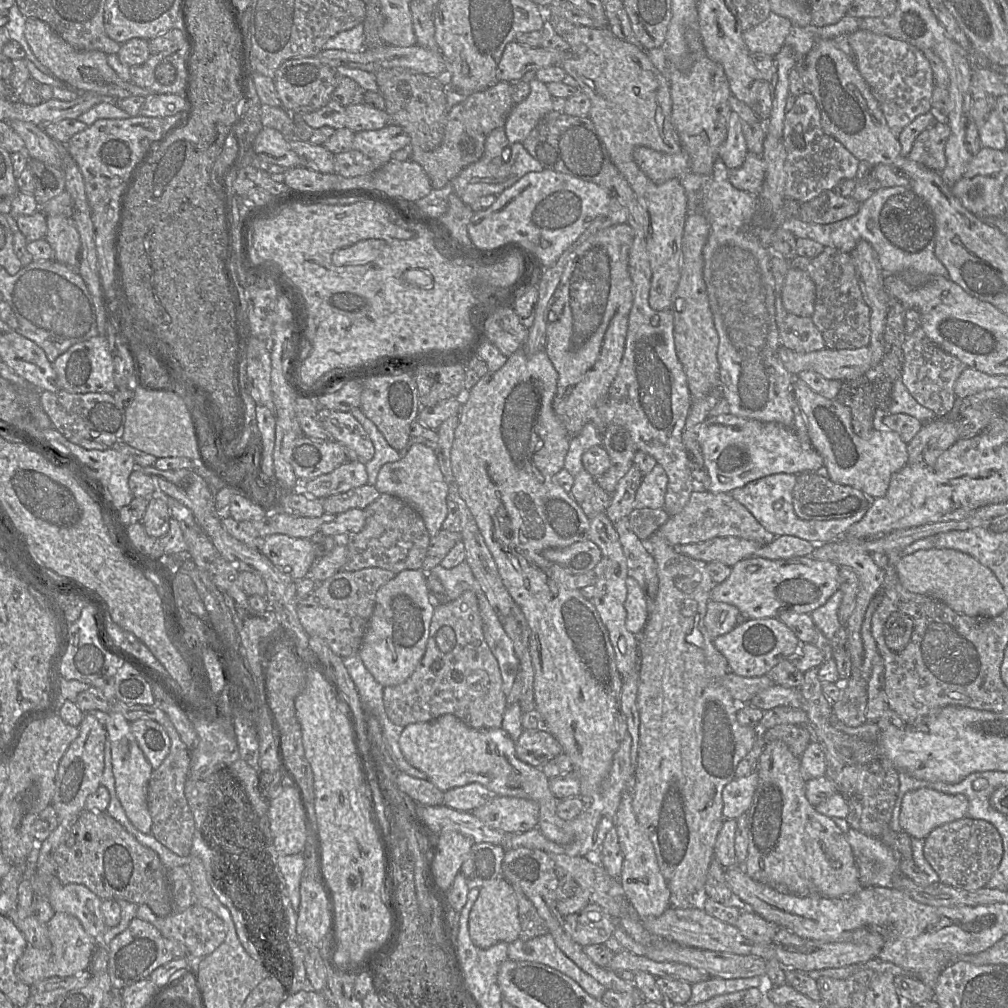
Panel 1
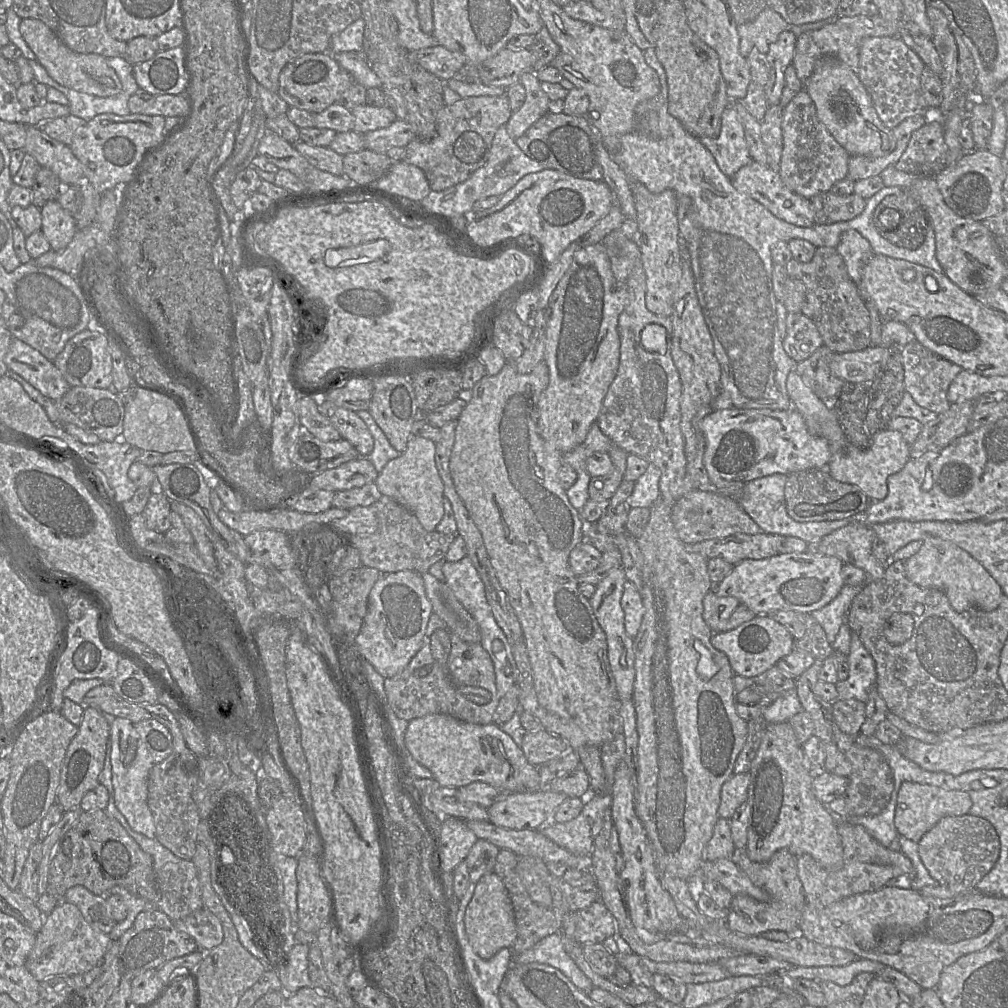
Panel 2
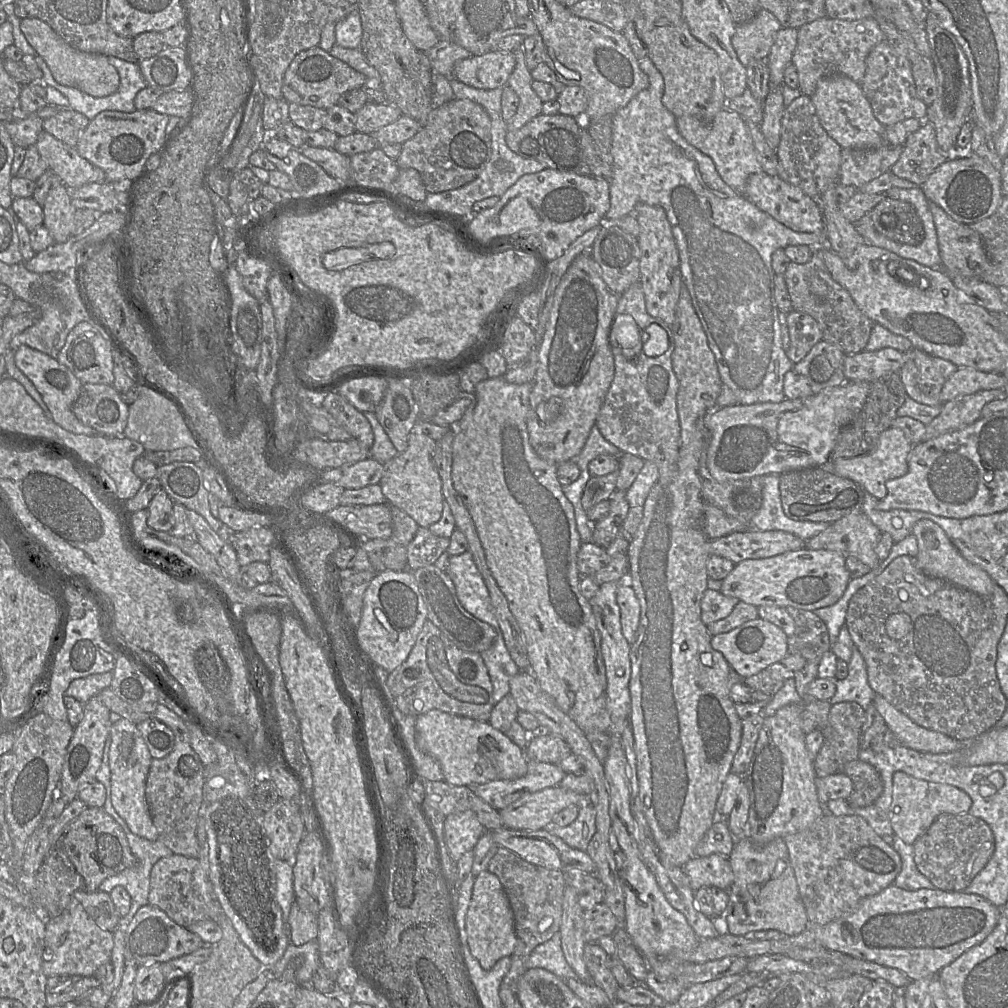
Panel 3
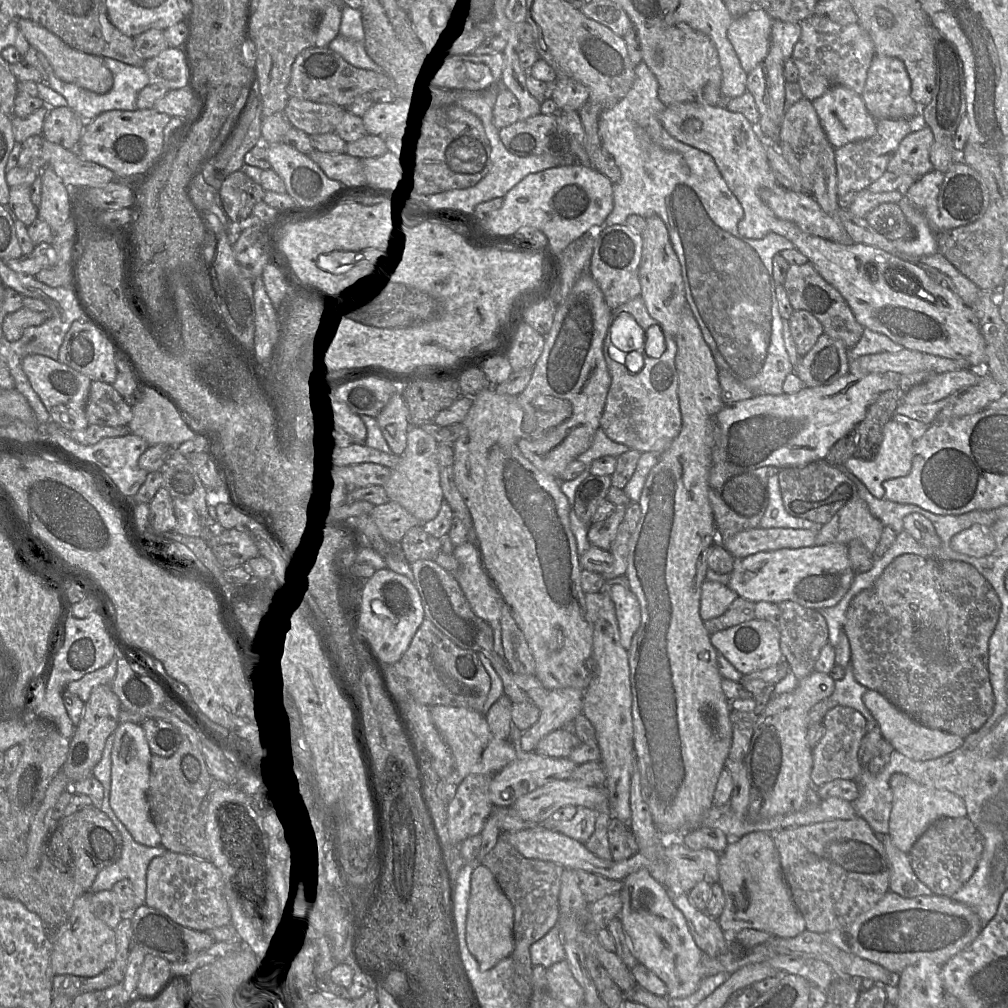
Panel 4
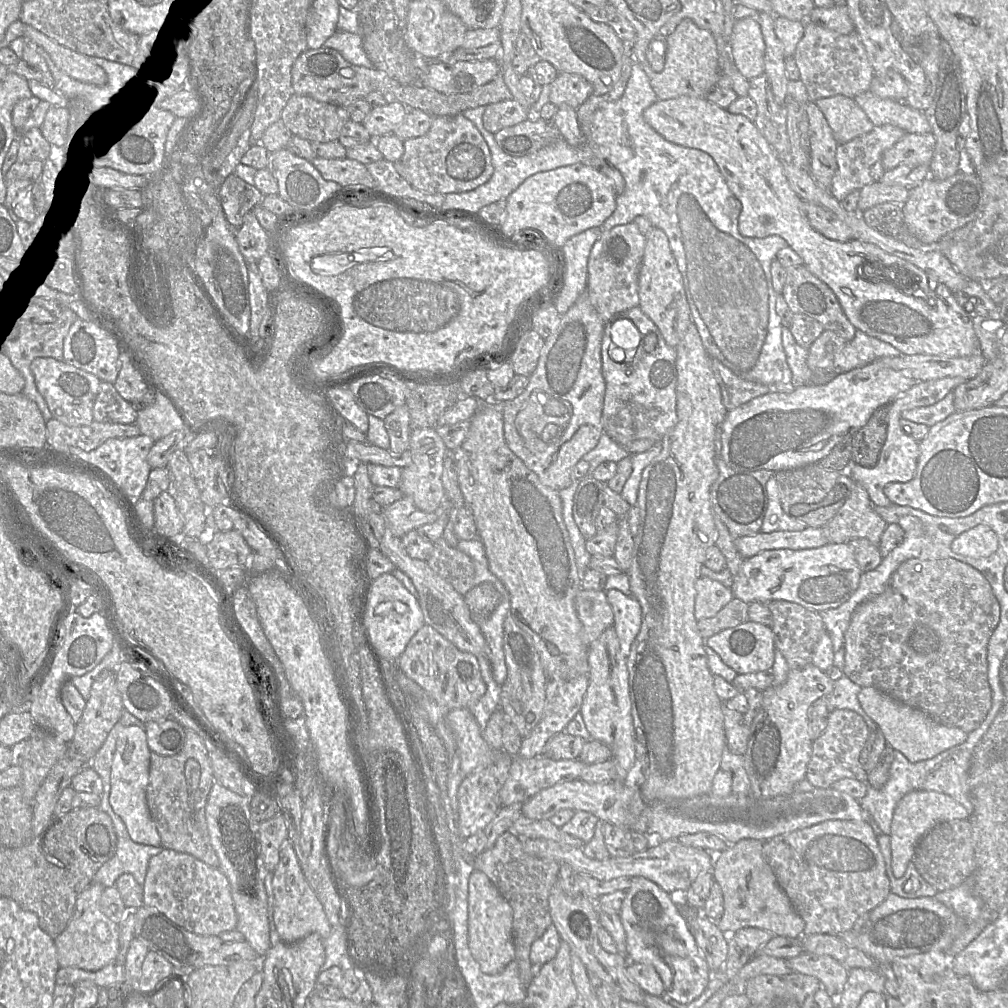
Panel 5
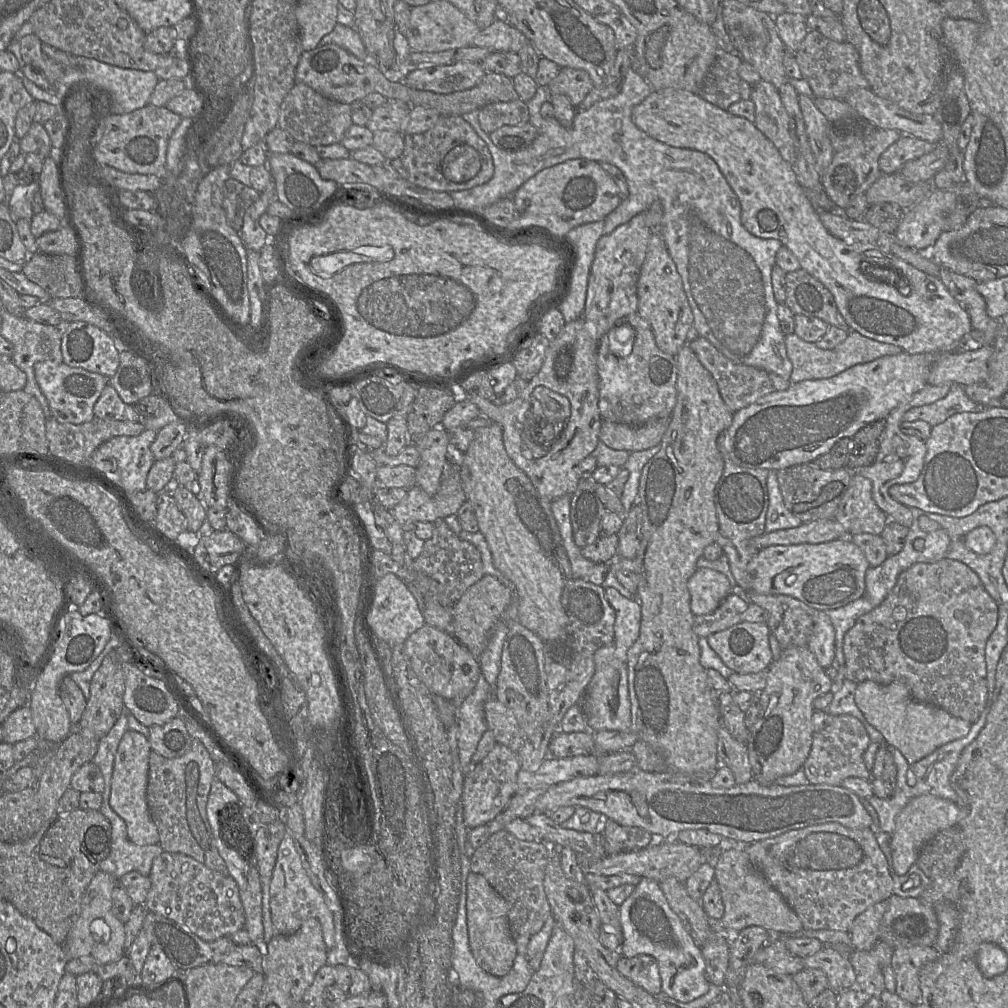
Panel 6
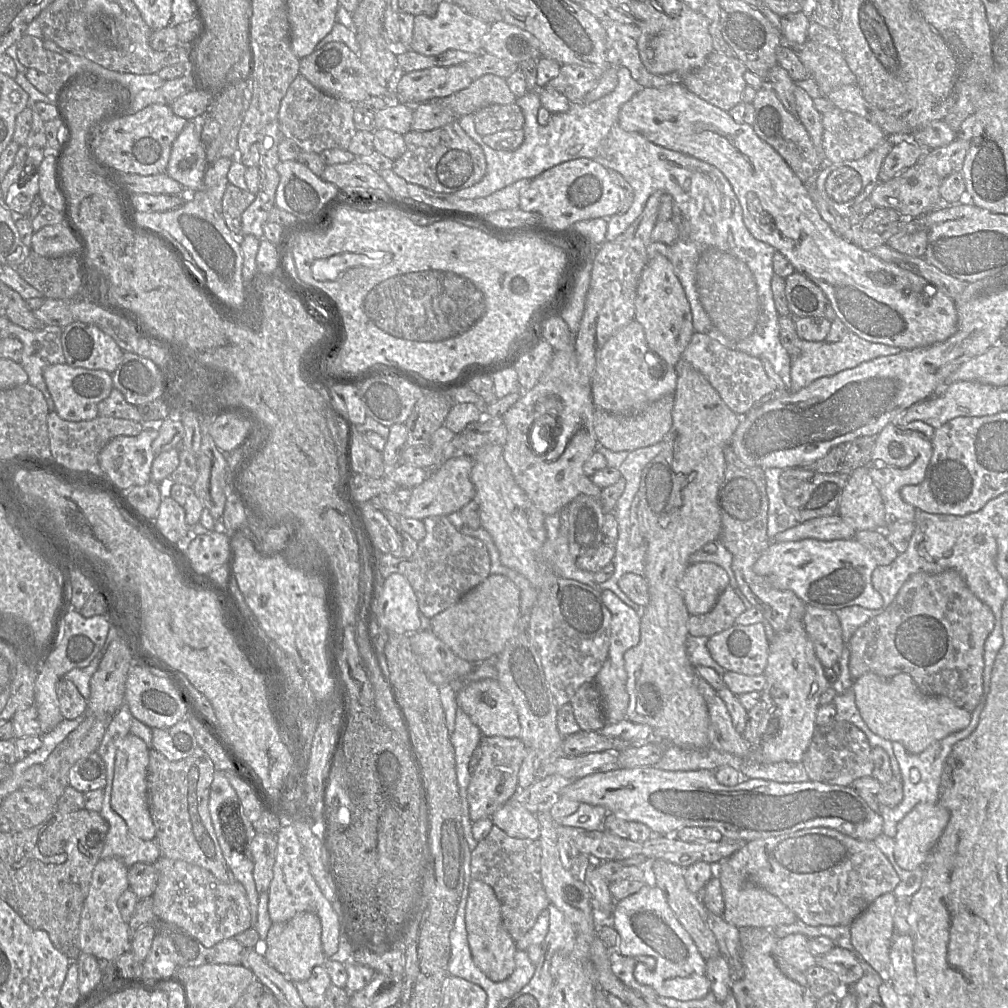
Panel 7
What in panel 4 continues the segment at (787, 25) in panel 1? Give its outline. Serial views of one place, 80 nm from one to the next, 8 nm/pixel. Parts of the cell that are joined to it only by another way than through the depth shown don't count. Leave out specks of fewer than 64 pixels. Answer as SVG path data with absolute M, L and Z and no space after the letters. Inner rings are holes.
M761 7L733 19L727 37L748 74L765 60L771 45L774 19Z

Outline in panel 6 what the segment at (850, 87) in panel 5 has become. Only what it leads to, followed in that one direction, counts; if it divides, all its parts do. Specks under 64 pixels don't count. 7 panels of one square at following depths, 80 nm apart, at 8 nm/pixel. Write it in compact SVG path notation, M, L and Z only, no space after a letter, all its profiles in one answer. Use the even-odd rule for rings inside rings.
M808 30L795 57L803 75L813 91L814 97L829 99L845 99L852 91L859 88L869 88L869 83L863 76L860 67L860 56L856 48L849 42L835 42L815 30Z

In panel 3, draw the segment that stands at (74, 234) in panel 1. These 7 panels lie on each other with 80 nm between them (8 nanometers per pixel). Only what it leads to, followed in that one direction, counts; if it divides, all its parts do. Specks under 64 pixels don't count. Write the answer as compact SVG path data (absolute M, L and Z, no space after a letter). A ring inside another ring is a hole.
M55 176L45 199L43 225L55 243L63 243L71 236L76 209L71 204L70 190Z

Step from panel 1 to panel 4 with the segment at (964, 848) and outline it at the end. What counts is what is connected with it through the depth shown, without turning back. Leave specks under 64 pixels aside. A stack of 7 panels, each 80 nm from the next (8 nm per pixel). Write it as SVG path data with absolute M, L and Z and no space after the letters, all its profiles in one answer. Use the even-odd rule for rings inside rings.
M944 817L933 822L916 840L908 852L917 878L934 895L951 897L973 875L983 852L983 839L967 817Z

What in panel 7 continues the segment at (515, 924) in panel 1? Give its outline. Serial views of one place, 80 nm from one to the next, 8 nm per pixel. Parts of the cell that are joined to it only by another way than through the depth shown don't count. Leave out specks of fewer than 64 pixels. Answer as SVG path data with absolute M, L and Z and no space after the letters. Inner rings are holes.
M470 881L465 924L475 965L493 982L507 979L515 969L516 942L503 925L499 899L494 890L483 881Z

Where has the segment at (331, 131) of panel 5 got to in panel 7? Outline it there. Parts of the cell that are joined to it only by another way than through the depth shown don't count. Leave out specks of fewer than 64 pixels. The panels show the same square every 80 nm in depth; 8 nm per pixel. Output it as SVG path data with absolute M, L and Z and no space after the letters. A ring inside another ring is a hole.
M299 74L281 101L278 121L282 137L292 140L301 151L320 154L328 149L348 150L356 133L353 121L355 104L330 96L315 88Z

